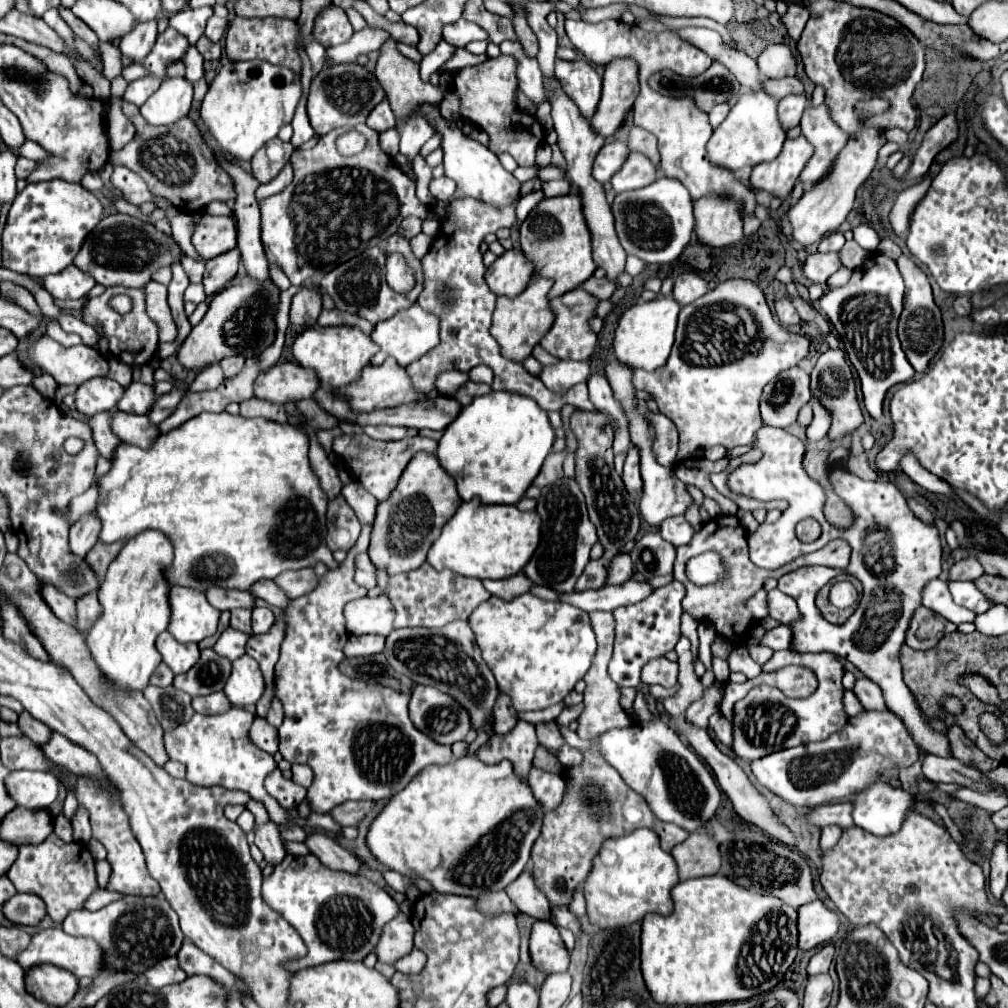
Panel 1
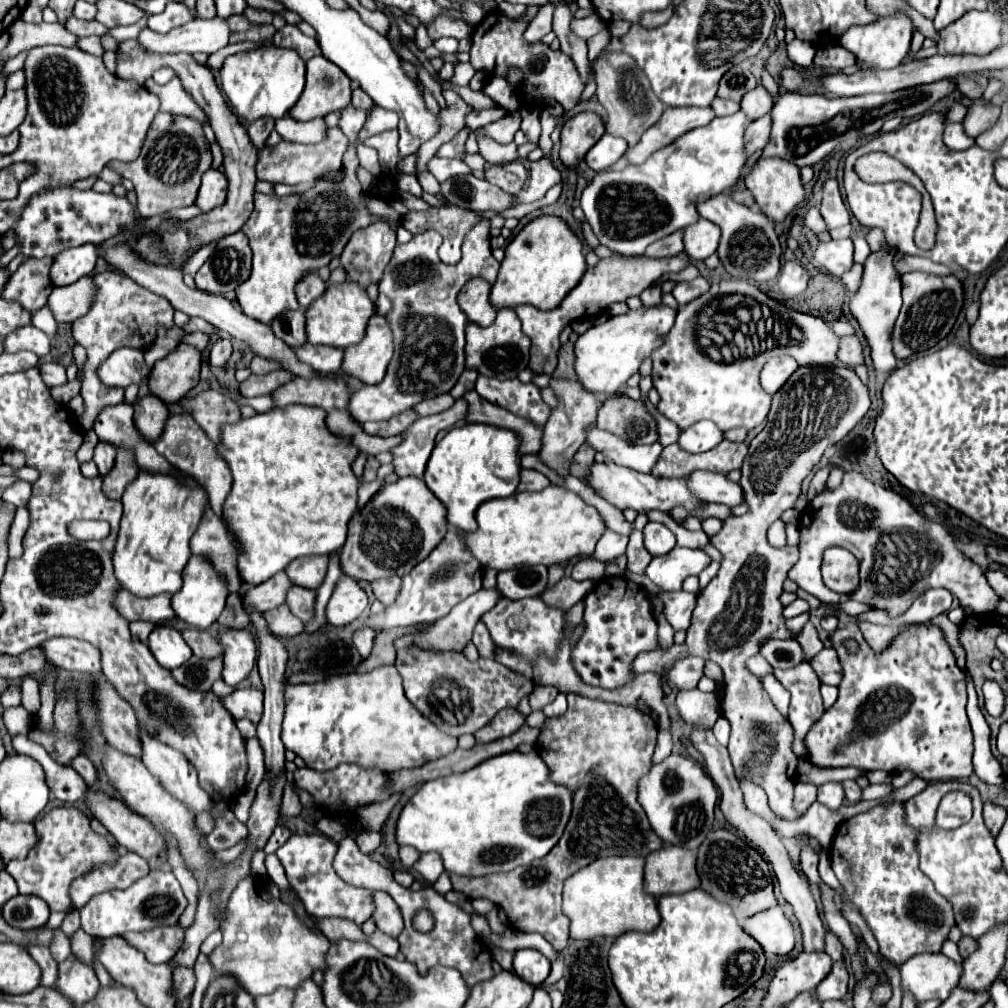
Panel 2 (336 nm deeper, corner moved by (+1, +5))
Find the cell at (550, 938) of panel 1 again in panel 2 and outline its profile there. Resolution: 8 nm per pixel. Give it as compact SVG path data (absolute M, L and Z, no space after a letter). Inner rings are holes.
M522 948L514 952L514 972L528 984L538 986L550 974L550 962L534 948Z

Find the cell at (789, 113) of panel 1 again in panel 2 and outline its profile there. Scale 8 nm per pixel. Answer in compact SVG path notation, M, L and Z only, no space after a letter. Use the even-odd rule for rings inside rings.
M762 116L758 118L756 122L750 122L748 128L746 128L746 134L744 134L744 152L750 156L758 150L762 150L766 144L768 144L768 138L770 138L770 126L772 126L772 120L770 116Z

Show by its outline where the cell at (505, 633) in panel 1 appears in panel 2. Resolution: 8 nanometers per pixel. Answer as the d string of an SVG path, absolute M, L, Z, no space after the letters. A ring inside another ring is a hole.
M500 598L500 602L496 602L496 606L482 616L482 620L486 622L496 646L510 648L522 654L528 662L534 662L538 652L546 652L552 658L556 654L556 648L560 646L562 632L566 628L564 612L546 606L540 598L522 598L522 600Z

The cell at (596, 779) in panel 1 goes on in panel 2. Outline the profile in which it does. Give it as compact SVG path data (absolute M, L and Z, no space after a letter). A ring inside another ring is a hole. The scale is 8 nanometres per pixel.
M568 694L568 710L562 716L546 718L544 726L540 728L540 736L536 740L536 750L540 758L552 770L552 780L568 786L574 792L574 808L570 822L564 830L560 842L548 852L548 858L540 858L530 862L528 866L514 868L506 874L488 874L480 878L468 878L450 874L452 888L462 892L466 898L488 898L500 910L504 910L510 926L518 932L538 932L542 934L556 950L564 950L568 946L568 918L562 914L562 882L572 876L576 870L588 866L596 858L608 856L642 856L646 858L650 852L662 848L660 838L650 828L650 822L638 804L638 780L648 774L652 762L652 752L656 748L658 728L654 720L640 710L626 708L614 702L590 700L580 694Z

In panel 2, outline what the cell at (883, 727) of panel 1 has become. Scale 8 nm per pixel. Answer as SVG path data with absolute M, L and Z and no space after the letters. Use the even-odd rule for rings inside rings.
M856 622L836 628L828 640L838 652L842 664L842 682L838 684L838 700L830 710L824 712L824 716L816 722L816 728L812 728L806 736L808 758L812 764L820 768L854 766L866 772L884 770L888 774L912 770L916 776L928 782L968 778L974 772L972 730L966 716L964 672L956 666L956 658L936 624L908 624L882 652L870 648ZM846 638L854 638L860 644L858 654L848 654L848 650L842 646L842 640Z

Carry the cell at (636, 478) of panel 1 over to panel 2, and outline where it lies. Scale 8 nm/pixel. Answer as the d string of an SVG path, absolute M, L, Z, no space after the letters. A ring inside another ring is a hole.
M616 394L600 406L596 426L630 444L654 444L658 440L656 422L646 404L626 394Z

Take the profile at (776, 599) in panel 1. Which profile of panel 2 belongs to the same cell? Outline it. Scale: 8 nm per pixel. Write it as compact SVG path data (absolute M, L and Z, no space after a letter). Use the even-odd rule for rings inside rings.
M846 600L844 604L840 602L840 604L832 606L832 608L836 608L836 612L844 612L844 614L850 614L850 616L858 616L858 614L862 614L862 612L872 610L872 606L862 604L862 602L856 602L856 600Z

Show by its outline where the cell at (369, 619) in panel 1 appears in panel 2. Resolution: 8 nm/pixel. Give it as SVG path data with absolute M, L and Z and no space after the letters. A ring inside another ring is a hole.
M344 576L336 582L334 592L326 606L326 620L332 626L346 626L356 620L368 606L366 592L350 576Z

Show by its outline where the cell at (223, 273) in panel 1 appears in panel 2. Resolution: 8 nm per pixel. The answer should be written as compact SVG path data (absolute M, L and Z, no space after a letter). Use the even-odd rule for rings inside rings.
M242 232L224 236L212 256L196 272L196 288L210 294L226 294L236 290L250 278L252 250Z

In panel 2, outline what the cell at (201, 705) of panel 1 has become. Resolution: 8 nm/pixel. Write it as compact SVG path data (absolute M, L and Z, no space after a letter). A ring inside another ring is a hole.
M238 688L234 694L226 696L222 702L234 718L248 718L254 724L262 718L262 692L256 688Z

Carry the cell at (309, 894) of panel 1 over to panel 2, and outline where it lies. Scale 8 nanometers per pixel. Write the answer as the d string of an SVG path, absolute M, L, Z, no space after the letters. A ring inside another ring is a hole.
M292 834L282 848L278 848L278 860L286 870L286 878L292 890L300 896L306 910L318 918L348 918L356 924L364 924L372 912L374 902L372 894L366 888L348 886L332 868L332 860L336 856L336 842L322 834Z

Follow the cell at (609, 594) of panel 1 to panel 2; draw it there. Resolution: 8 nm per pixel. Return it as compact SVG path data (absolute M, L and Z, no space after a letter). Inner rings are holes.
M676 546L664 556L652 558L646 568L646 576L662 588L662 592L682 590L682 582L688 576L698 576L712 558L704 550L690 550Z

